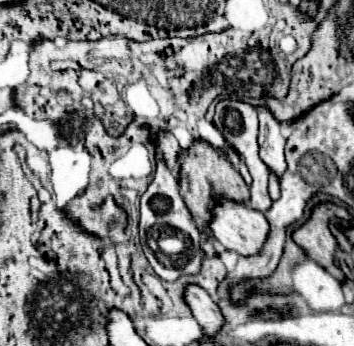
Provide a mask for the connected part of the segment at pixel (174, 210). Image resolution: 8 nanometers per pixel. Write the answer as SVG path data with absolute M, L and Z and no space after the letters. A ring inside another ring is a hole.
M160 153L156 155L156 159L158 159L158 169L156 169L156 173L154 173L154 181L150 183L150 187L148 187L146 193L142 195L142 203L140 203L140 213L142 213L142 215L140 215L140 241L142 241L144 253L146 253L146 257L148 257L150 265L152 265L152 269L154 269L154 273L156 273L158 277L162 277L164 281L176 281L176 279L180 279L182 275L196 275L196 273L200 273L204 251L202 251L200 233L198 233L198 229L196 229L196 225L194 225L194 221L192 221L192 215L190 215L188 207L184 205L184 199L182 199L180 191L178 191L178 179L168 171L168 167L164 165ZM158 223L168 225L168 227L172 227L172 229L178 229L178 231L182 231L186 237L192 239L192 251L194 251L194 257L188 259L188 263L186 263L182 269L176 269L176 267L164 267L164 265L156 259L154 251L146 245L148 231L150 231L154 225L158 225Z

